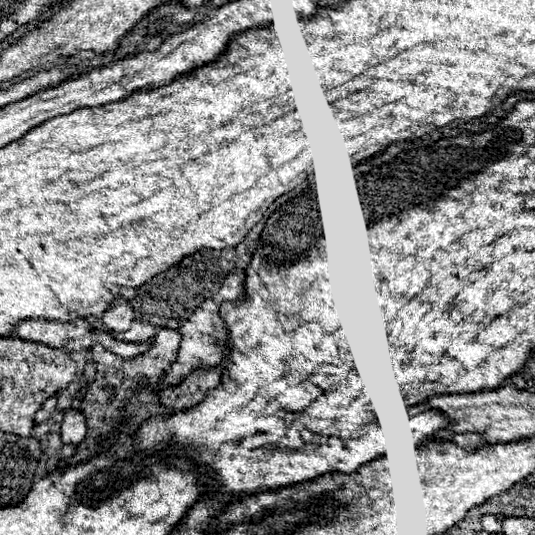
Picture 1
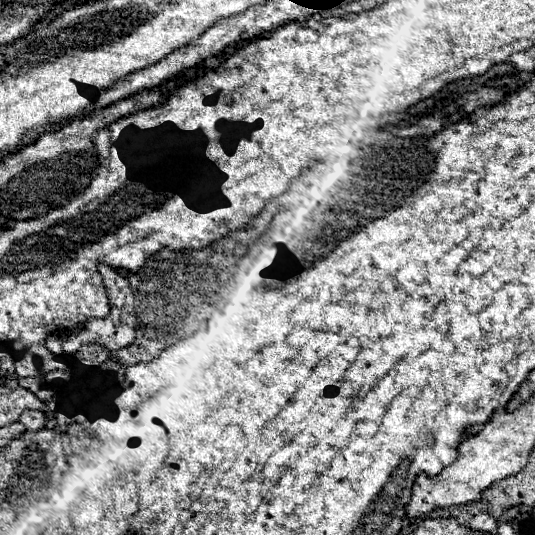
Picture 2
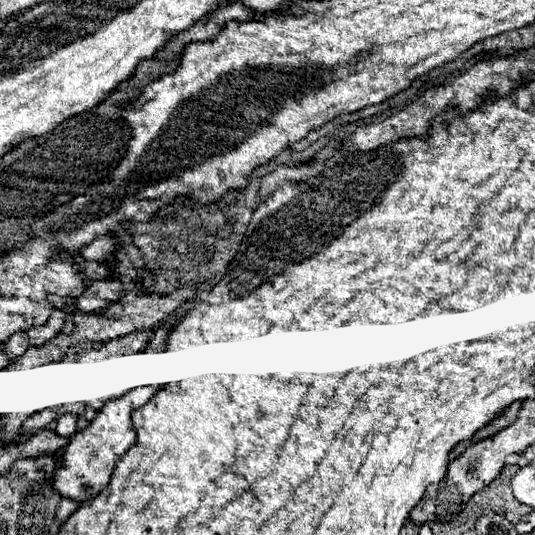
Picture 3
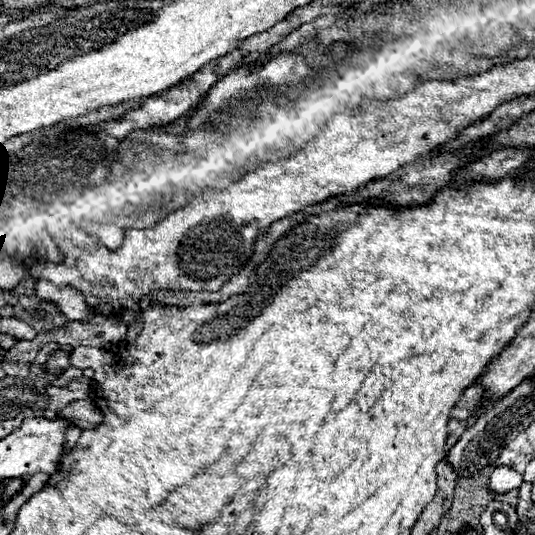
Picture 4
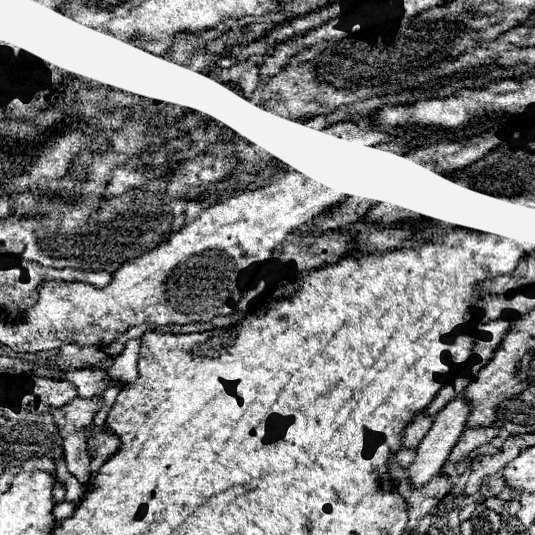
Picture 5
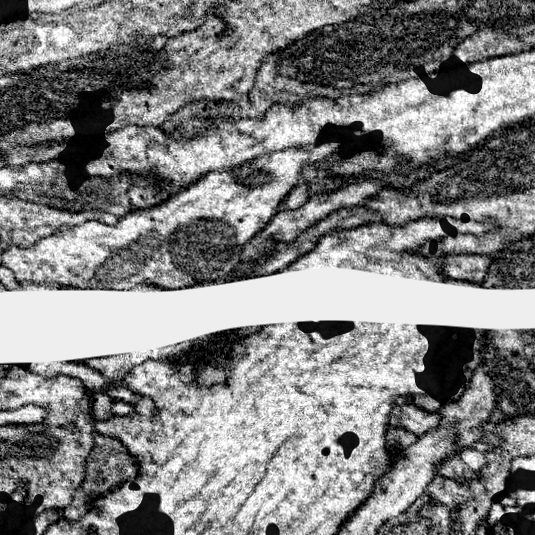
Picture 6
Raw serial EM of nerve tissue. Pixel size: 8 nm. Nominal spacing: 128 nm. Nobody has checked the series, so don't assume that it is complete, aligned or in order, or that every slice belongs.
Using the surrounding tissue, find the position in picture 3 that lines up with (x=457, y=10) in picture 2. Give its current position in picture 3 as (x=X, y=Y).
(x=435, y=1)

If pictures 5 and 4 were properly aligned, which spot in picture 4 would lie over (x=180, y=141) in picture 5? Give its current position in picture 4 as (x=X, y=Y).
(x=175, y=122)

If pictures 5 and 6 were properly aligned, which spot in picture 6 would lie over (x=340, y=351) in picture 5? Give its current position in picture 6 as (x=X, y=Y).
(x=346, y=347)

